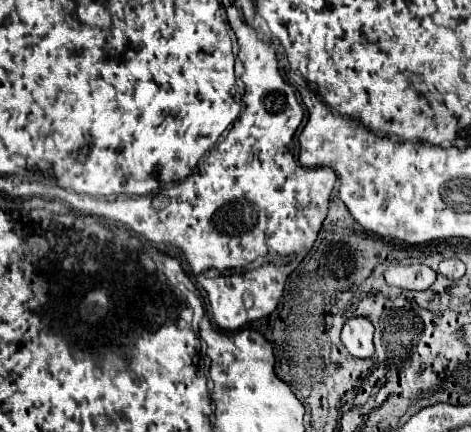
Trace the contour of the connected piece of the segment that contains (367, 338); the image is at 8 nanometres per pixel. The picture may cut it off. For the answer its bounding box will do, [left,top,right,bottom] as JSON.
[341,317,373,359]

